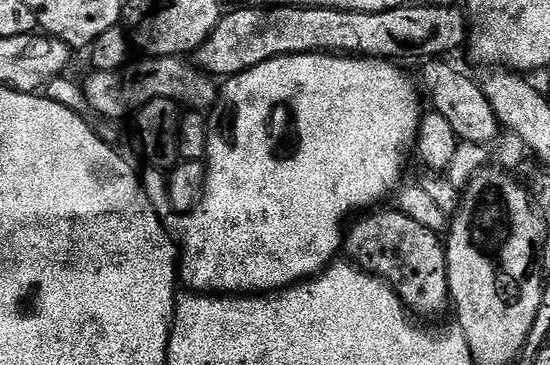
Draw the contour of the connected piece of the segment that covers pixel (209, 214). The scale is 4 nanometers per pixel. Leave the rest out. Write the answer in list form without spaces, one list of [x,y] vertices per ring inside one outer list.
[[[309,52],[299,56],[277,56],[268,62],[260,62],[260,66],[247,72],[241,72],[239,76],[229,77],[221,85],[220,99],[213,109],[210,120],[209,148],[205,159],[205,163],[208,165],[206,189],[198,205],[191,212],[177,212],[172,204],[167,173],[157,166],[148,166],[145,172],[144,170],[142,172],[145,194],[148,195],[148,200],[156,210],[167,234],[178,247],[181,283],[187,289],[203,294],[229,294],[232,296],[273,294],[295,284],[301,284],[303,280],[311,279],[325,272],[331,264],[335,263],[337,256],[334,255],[341,250],[342,240],[344,244],[346,216],[353,217],[363,210],[370,210],[381,205],[385,201],[382,200],[385,196],[393,197],[403,183],[402,171],[406,168],[406,151],[409,148],[411,151],[417,145],[424,119],[424,107],[422,108],[421,102],[418,101],[420,88],[415,77],[413,80],[402,68],[405,67],[373,56]]]

